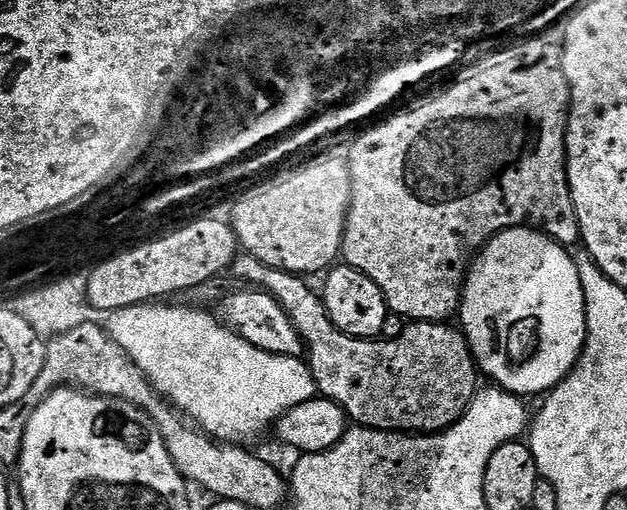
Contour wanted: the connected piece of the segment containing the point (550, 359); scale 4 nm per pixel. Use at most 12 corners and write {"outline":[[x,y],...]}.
{"outline":[[525,225],[466,272],[460,330],[491,384],[562,383],[586,345],[573,254]]}

